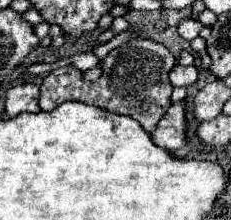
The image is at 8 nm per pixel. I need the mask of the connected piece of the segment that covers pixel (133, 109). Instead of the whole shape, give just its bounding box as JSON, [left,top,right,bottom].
[40,38,176,132]

